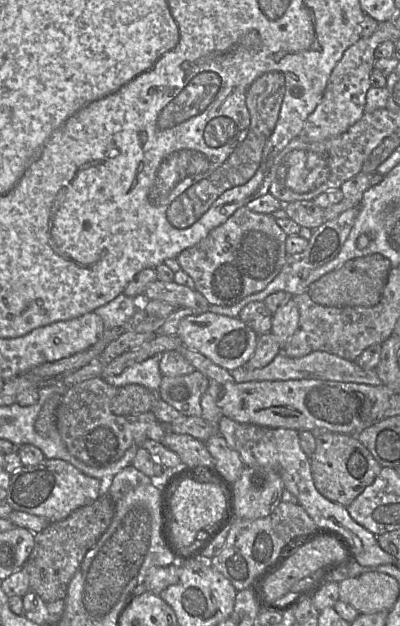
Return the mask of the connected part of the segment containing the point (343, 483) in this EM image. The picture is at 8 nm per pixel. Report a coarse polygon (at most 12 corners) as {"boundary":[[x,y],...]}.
{"boundary":[[313,433],[314,485],[347,507],[382,466],[356,435]]}

